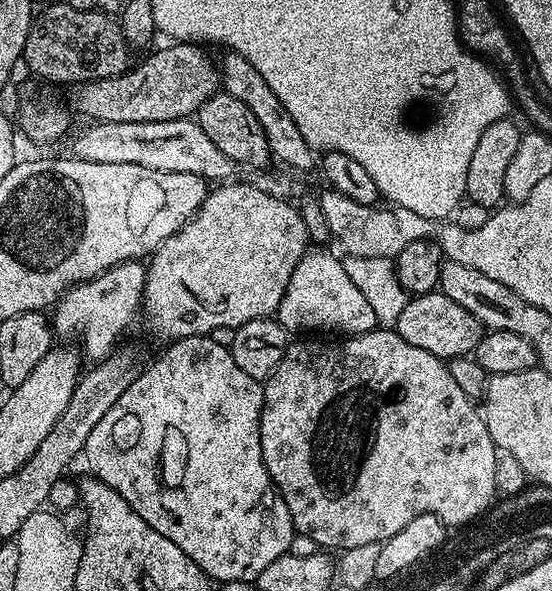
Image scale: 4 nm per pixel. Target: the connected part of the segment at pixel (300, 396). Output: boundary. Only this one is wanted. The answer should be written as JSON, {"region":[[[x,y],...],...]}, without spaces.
{"region":[[[376,327],[367,333],[356,333],[354,335],[344,336],[342,339],[323,339],[327,341],[311,341],[315,339],[295,339],[290,342],[285,351],[285,359],[281,359],[281,363],[275,368],[272,377],[267,378],[263,385],[263,414],[261,415],[261,455],[265,459],[265,467],[269,471],[271,481],[275,484],[275,489],[285,499],[285,507],[289,507],[289,515],[295,524],[295,532],[301,535],[309,535],[315,539],[319,547],[327,551],[342,551],[349,547],[361,547],[365,543],[382,543],[390,539],[393,535],[397,535],[397,531],[401,531],[401,527],[405,527],[405,523],[410,523],[417,515],[437,515],[437,519],[441,519],[443,524],[448,527],[466,527],[472,521],[478,521],[488,509],[491,508],[496,500],[495,480],[493,479],[495,469],[495,444],[489,435],[489,427],[487,426],[487,418],[481,412],[476,402],[469,395],[465,395],[465,391],[461,391],[457,379],[453,379],[450,364],[444,358],[437,355],[429,355],[429,351],[421,351],[421,347],[413,347],[413,343],[405,343],[405,339],[401,339],[401,335],[396,333],[391,327]]]}

